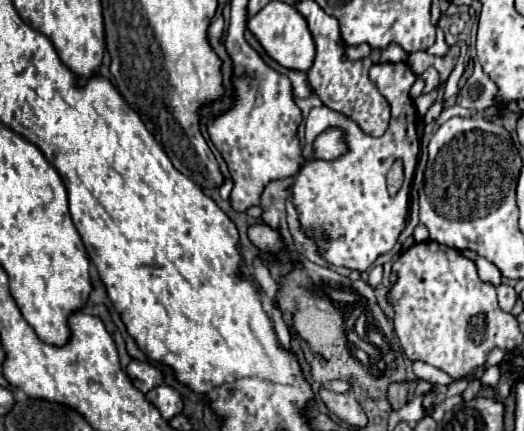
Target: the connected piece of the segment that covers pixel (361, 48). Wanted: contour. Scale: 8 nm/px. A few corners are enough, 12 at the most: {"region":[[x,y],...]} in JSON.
{"region":[[363,43],[346,47],[345,55],[350,60],[369,56],[372,48]]}

